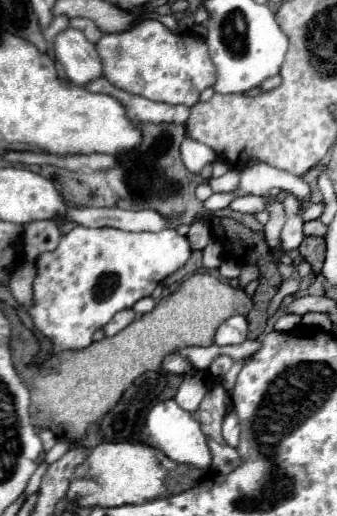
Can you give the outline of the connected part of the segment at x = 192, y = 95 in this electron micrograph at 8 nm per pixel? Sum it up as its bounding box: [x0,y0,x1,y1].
[95,20,217,106]

